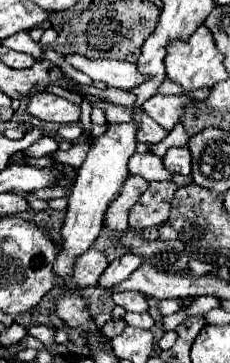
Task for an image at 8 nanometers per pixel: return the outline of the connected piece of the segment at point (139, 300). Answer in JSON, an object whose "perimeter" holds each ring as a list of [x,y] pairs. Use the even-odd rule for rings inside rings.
{"perimeter":[[[124,291],[124,293],[116,293],[112,295],[114,303],[124,307],[126,311],[134,311],[134,313],[148,313],[148,297],[136,291]]]}

